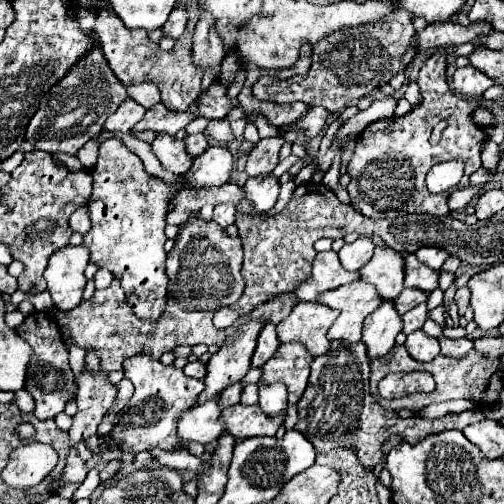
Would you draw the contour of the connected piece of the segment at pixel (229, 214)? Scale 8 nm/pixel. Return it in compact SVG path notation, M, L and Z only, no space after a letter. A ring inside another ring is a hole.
M231 203L217 205L217 207L215 207L215 211L213 211L213 221L215 221L219 227L227 229L229 225L233 225L233 223L235 223L235 207L233 207Z

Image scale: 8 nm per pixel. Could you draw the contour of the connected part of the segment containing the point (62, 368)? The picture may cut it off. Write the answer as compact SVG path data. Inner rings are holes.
M31 313L25 317L25 321L17 327L17 333L33 347L33 357L27 369L25 389L35 399L35 417L45 421L53 419L65 409L65 403L75 397L75 385L73 385L73 373L69 367L69 351L65 347L65 341L61 337L61 327L57 321L47 313Z

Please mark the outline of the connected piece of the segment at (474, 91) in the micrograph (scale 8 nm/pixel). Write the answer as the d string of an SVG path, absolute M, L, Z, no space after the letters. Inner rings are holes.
M471 65L463 67L463 69L457 69L455 75L453 75L455 91L465 95L465 97L481 97L481 93L485 89L489 89L491 85L493 85L493 81Z

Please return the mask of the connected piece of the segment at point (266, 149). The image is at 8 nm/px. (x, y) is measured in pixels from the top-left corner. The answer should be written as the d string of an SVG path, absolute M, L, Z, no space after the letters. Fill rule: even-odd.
M269 137L269 139L259 139L259 143L249 151L247 155L247 167L245 173L249 177L259 177L259 175L267 175L275 169L275 165L279 163L279 149L285 143L283 137Z

